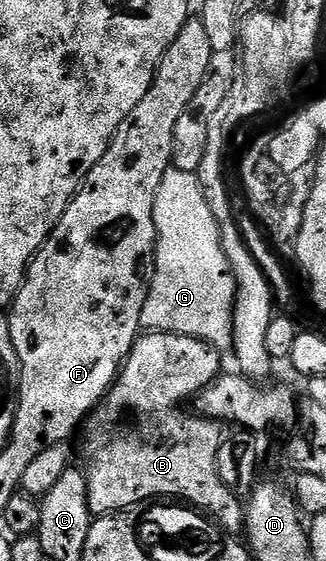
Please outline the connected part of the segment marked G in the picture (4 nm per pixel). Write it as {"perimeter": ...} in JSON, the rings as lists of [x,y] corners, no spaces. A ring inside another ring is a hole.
{"perimeter":[[[169,168],[162,179],[162,183],[156,192],[154,199],[154,223],[156,224],[156,248],[154,250],[154,261],[156,257],[156,274],[150,277],[148,285],[148,297],[144,301],[144,310],[140,316],[141,326],[148,331],[159,331],[161,333],[182,333],[185,337],[196,337],[200,341],[206,341],[213,347],[226,347],[232,345],[232,308],[236,302],[236,275],[232,272],[232,264],[228,261],[228,256],[224,254],[224,245],[220,241],[220,223],[215,215],[210,211],[210,203],[206,199],[204,189],[200,186],[200,178],[190,171],[178,171]]]}

